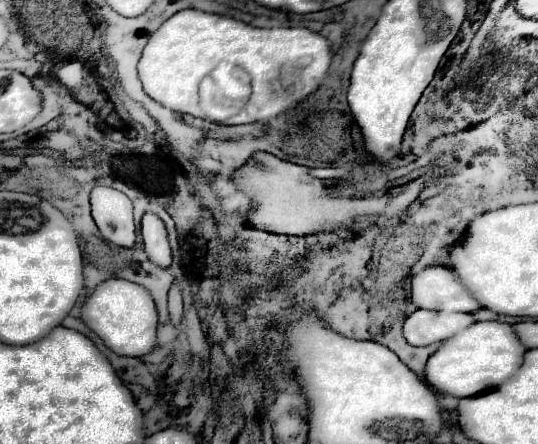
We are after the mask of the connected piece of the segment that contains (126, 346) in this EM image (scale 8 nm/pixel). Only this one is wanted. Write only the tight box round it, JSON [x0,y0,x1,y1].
[81,278,157,356]

